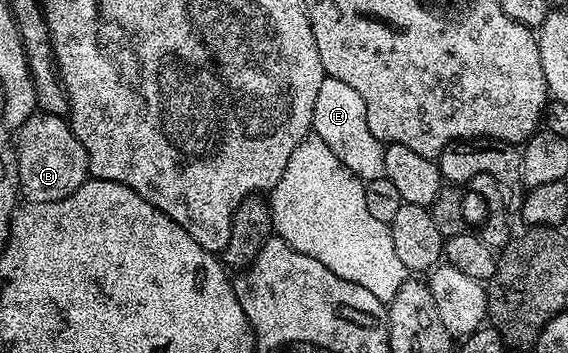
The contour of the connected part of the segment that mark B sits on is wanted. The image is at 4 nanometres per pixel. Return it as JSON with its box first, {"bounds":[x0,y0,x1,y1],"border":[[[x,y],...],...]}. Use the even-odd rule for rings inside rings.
{"bounds":[16,112,90,202],"border":[[[35,112],[16,131],[16,137],[19,192],[27,202],[58,202],[78,190],[89,178],[90,157],[65,118]]]}

